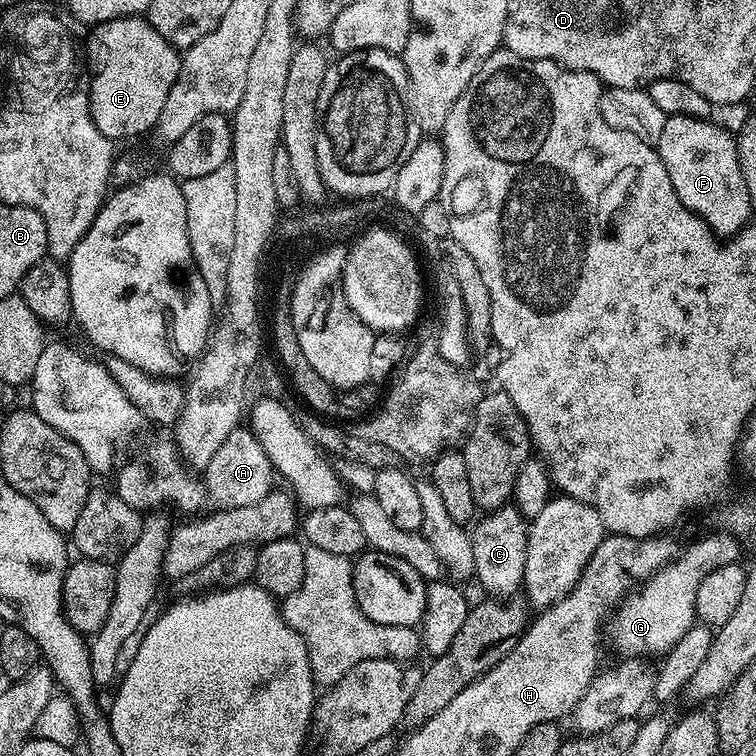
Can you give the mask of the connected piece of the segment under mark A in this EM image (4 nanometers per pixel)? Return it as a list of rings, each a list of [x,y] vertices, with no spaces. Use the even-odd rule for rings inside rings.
[[[241,426],[233,430],[230,438],[218,446],[214,458],[210,458],[207,468],[202,472],[202,483],[206,500],[213,509],[237,508],[262,502],[266,494],[274,491],[274,469],[262,442],[253,434],[251,427]]]

